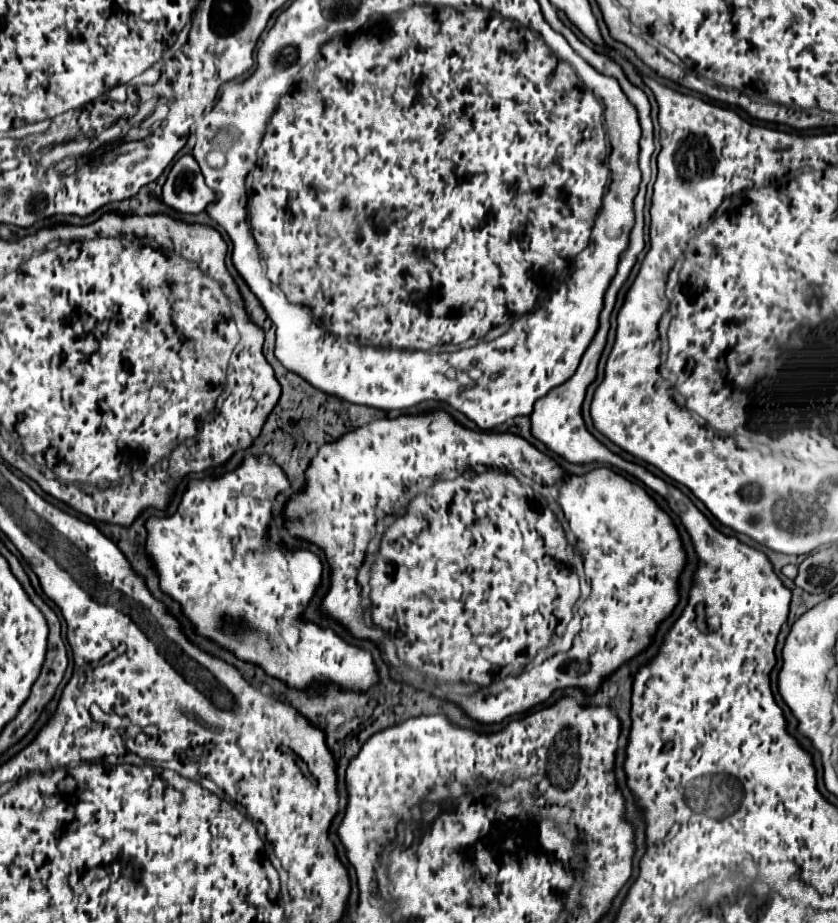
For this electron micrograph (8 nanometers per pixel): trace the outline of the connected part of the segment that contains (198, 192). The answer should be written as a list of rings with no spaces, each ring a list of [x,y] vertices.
[[[180,157],[170,169],[170,175],[164,183],[164,201],[168,203],[168,207],[198,215],[206,211],[206,207],[214,203],[214,199],[218,199],[218,193],[204,183],[202,171],[194,157]]]

